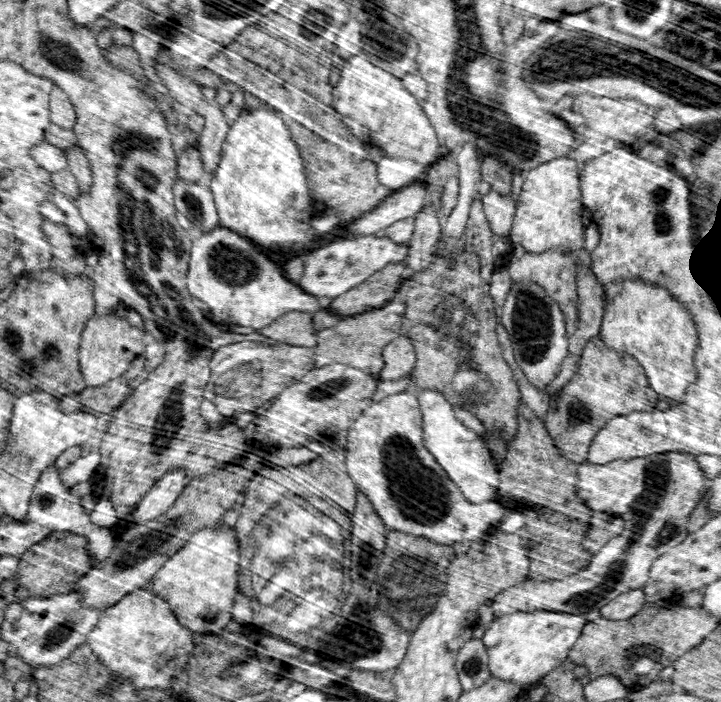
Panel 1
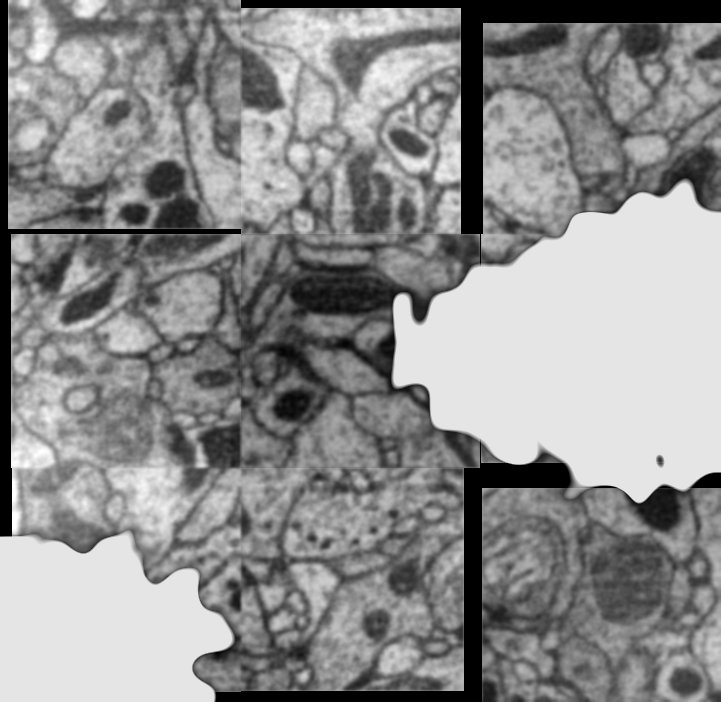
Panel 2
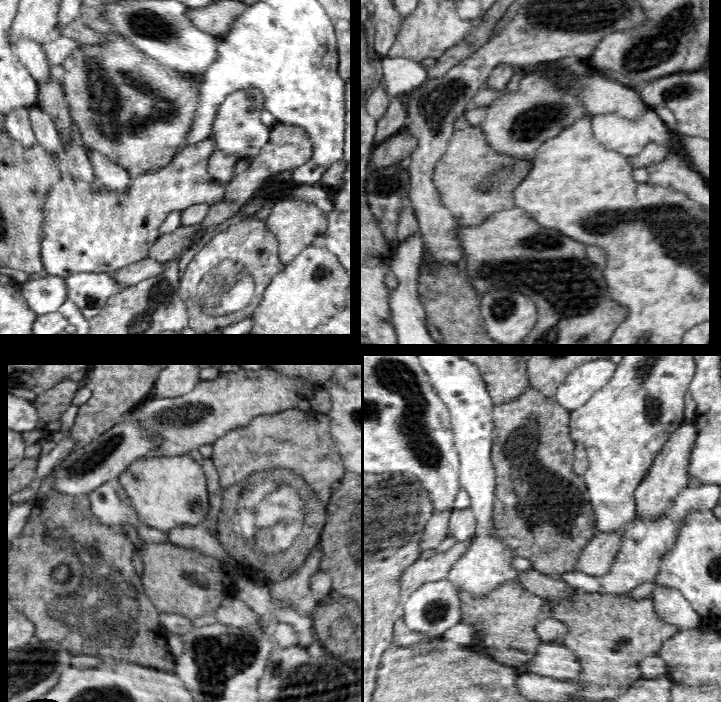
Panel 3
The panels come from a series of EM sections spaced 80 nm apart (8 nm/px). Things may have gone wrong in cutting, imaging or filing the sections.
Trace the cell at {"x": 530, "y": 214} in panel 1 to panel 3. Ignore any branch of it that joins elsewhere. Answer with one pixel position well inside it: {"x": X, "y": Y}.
{"x": 674, "y": 265}

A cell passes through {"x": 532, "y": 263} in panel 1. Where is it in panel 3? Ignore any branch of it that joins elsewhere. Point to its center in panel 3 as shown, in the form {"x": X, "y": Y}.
{"x": 575, "y": 320}

